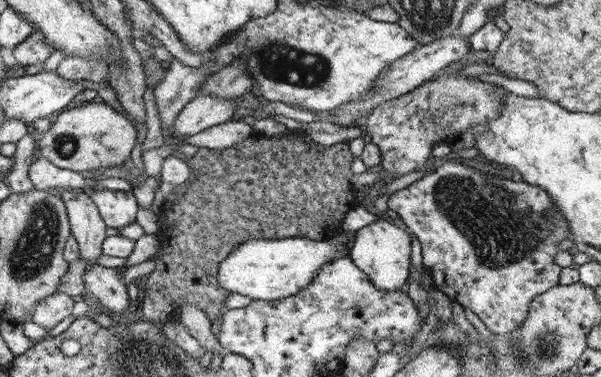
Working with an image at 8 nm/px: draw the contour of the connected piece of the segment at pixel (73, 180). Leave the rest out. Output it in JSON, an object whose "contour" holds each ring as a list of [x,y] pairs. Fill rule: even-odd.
{"contour":[[[39,157],[29,168],[29,181],[33,183],[36,190],[55,190],[70,188],[89,189],[99,185],[91,183],[83,177],[80,172],[74,172],[68,169],[61,169],[53,165],[49,159]]]}

